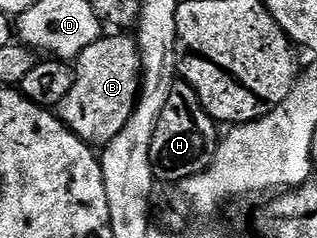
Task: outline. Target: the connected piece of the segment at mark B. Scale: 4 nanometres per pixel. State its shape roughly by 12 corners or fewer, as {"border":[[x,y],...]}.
{"border":[[133,37],[79,54],[56,113],[77,138],[120,136],[142,85]]}

